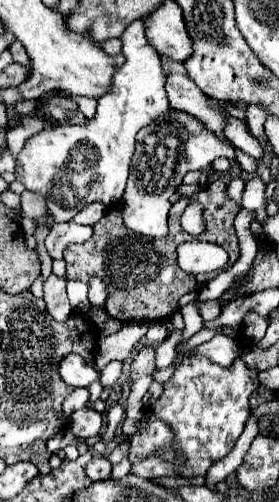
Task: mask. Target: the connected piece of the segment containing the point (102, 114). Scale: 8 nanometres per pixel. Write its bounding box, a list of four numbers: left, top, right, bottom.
[16,21,172,227]

